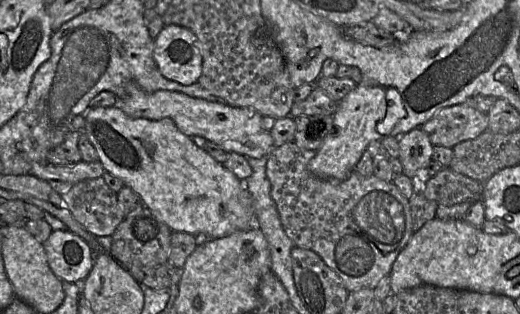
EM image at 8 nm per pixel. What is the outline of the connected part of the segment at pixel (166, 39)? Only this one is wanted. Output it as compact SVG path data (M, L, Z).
M165 25L154 40L153 58L160 73L182 85L198 82L202 73L201 43L190 30Z

